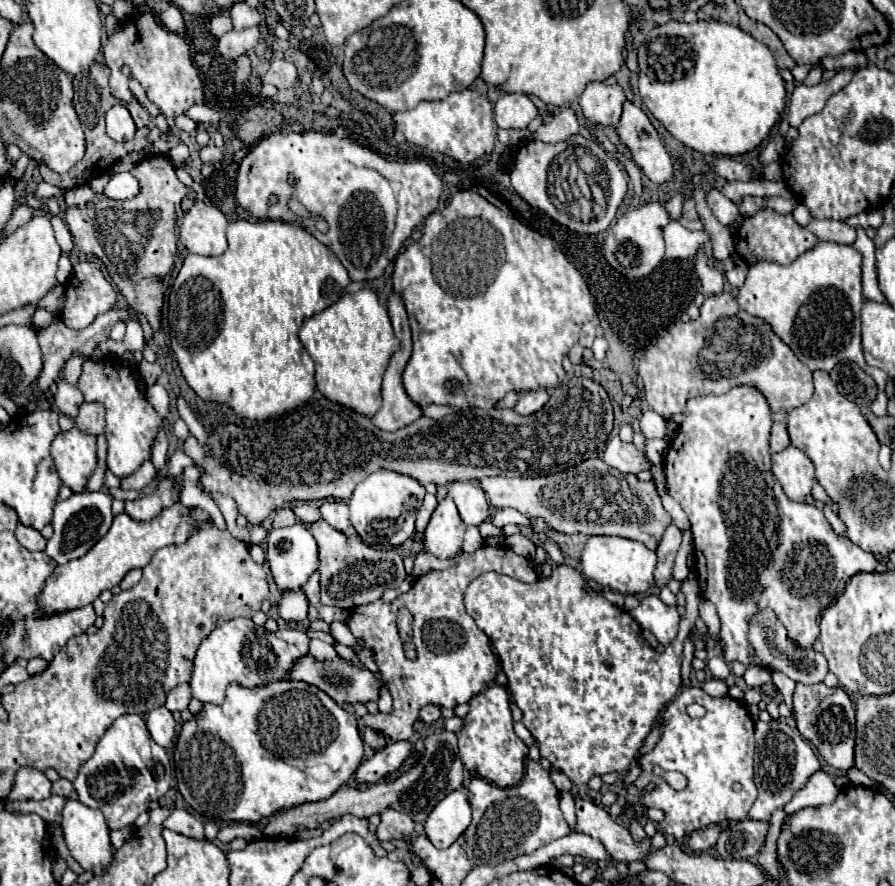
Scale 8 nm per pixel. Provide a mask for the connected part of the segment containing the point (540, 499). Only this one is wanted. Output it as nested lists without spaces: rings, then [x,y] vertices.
[[[600,458],[584,460],[574,468],[538,478],[484,478],[478,480],[496,508],[514,508],[524,516],[542,516],[546,524],[564,534],[610,534],[644,542],[656,550],[670,514],[662,508],[654,482],[640,482],[634,474],[620,474]]]

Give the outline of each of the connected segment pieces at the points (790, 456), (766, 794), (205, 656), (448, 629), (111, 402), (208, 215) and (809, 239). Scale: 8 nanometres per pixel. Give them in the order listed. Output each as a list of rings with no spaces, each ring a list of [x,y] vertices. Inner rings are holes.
[[[796,446],[772,454],[772,474],[782,484],[784,494],[794,502],[804,502],[814,484],[814,464]]]
[[[770,720],[756,722],[756,756],[754,756],[754,782],[758,786],[758,798],[752,804],[748,816],[754,820],[770,820],[770,814],[776,808],[782,808],[796,790],[804,786],[808,776],[820,770],[820,762],[810,742],[800,736],[798,730],[790,728],[786,722]]]
[[[234,618],[224,622],[222,626],[216,626],[200,644],[190,688],[192,696],[200,702],[210,704],[222,704],[226,686],[230,682],[238,682],[242,686],[262,686],[266,682],[286,680],[288,670],[292,668],[292,662],[308,652],[310,636],[306,630],[288,628],[278,632],[268,632],[264,626],[256,626],[250,618]]]
[[[482,546],[474,554],[460,554],[456,566],[446,570],[432,570],[420,576],[412,588],[398,596],[392,604],[376,600],[366,606],[356,606],[350,614],[348,628],[358,636],[376,658],[380,672],[388,682],[388,690],[394,698],[392,714],[366,714],[364,724],[390,736],[392,740],[408,740],[412,736],[412,726],[418,720],[418,710],[428,704],[436,706],[458,706],[466,704],[472,696],[488,688],[500,666],[490,648],[484,632],[478,630],[474,620],[466,614],[462,596],[468,584],[484,572],[498,570],[500,574],[512,576],[520,582],[536,582],[538,572],[530,558],[512,552],[510,548],[490,548]],[[400,608],[408,608],[414,616],[414,644],[418,660],[408,662],[400,650],[400,636],[396,630],[396,614]]]
[[[86,358],[82,376],[78,380],[78,388],[84,398],[100,400],[106,408],[106,440],[108,440],[108,454],[106,466],[114,472],[120,480],[130,476],[142,462],[152,454],[152,444],[158,434],[160,418],[150,402],[144,398],[144,390],[140,386],[140,378],[134,368],[122,364],[120,358],[104,358],[102,362],[92,362]]]
[[[196,202],[180,224],[180,242],[192,254],[220,256],[226,250],[226,216],[204,202]]]
[[[760,210],[756,216],[744,218],[742,226],[734,234],[734,240],[736,240],[736,252],[742,256],[742,260],[746,264],[754,264],[754,262],[762,262],[762,260],[790,264],[802,252],[810,250],[818,242],[818,238],[812,232],[804,230],[800,224],[796,224],[790,214],[782,216],[774,210]]]

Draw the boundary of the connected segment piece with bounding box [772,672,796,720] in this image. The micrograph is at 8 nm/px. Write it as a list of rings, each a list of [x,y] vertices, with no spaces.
[[[780,672],[772,673],[772,682],[776,686],[777,691],[782,694],[784,703],[788,704],[788,708],[791,710],[791,717],[795,720],[795,714],[793,712],[792,697],[796,686],[796,683],[788,678],[785,674]]]

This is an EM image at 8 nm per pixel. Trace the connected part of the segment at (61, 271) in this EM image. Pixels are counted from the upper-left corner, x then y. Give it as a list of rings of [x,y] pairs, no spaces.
[[[67,255],[60,257],[58,262],[58,268],[56,273],[56,279],[61,284],[68,283],[68,280],[72,276],[73,267],[72,263]]]

